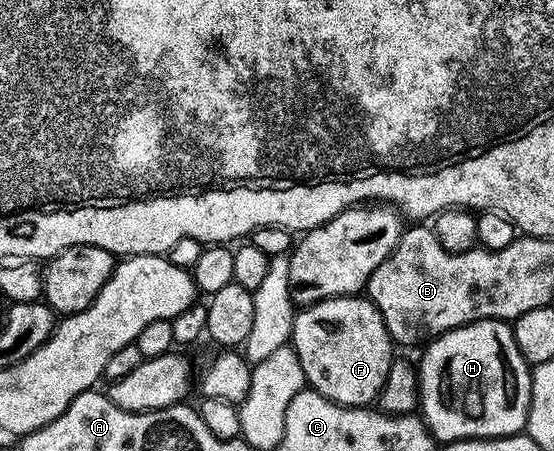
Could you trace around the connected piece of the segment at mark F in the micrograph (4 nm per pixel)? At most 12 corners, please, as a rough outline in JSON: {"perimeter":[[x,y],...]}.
{"perimeter":[[361,294],[303,306],[290,343],[328,401],[377,400],[396,358]]}

